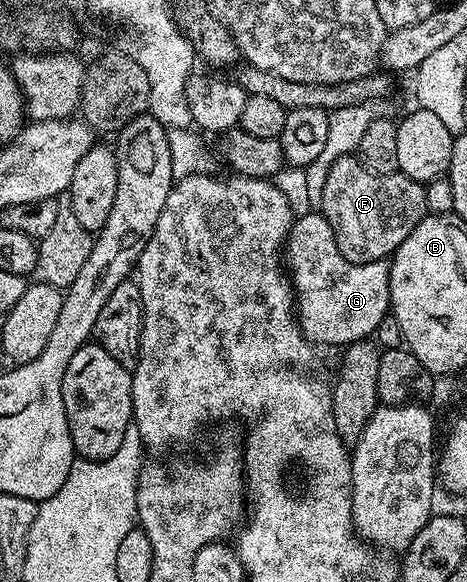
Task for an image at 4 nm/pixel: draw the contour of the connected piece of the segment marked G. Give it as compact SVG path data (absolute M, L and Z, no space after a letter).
M323 212L297 216L286 238L286 273L294 290L294 309L301 333L317 346L347 347L371 338L378 323L390 313L388 266L387 260L365 265L346 260Z

